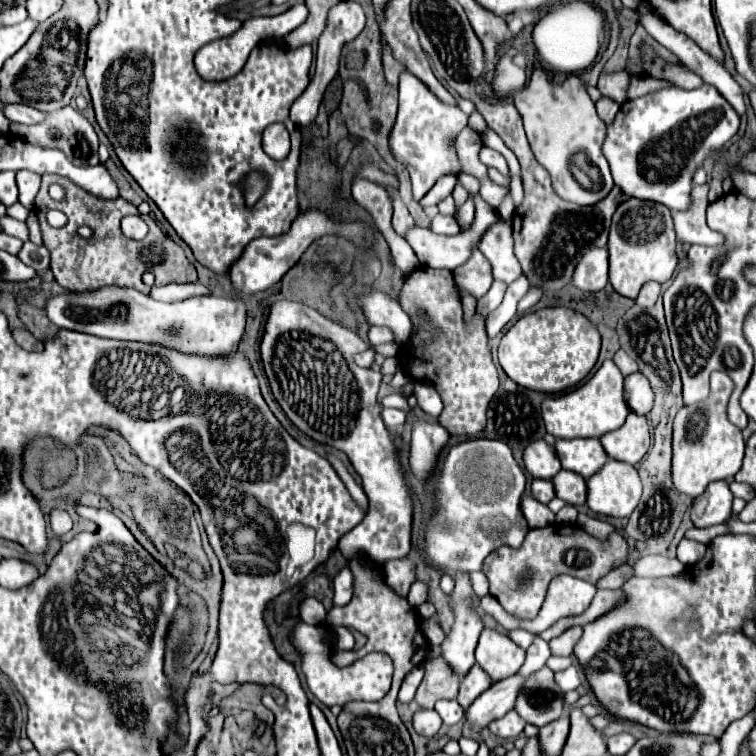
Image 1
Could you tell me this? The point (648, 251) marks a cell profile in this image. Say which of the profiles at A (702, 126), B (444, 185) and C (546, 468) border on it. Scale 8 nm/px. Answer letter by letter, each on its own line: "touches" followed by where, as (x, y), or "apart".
A: touches (652, 201)
B: apart
C: apart

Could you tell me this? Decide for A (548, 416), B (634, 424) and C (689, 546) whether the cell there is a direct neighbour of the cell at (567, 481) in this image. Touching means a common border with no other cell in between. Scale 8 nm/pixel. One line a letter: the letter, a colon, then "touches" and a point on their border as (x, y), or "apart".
A: apart
B: apart
C: apart

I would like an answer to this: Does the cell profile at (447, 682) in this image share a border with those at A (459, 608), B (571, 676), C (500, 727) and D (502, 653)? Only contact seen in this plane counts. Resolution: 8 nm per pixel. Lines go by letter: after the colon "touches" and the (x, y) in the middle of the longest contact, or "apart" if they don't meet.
A: touches (451, 666)
B: apart
C: apart
D: apart

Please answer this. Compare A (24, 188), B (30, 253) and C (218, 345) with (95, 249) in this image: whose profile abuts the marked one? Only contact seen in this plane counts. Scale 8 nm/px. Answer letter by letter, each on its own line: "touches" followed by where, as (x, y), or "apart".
A: touches (37, 192)
B: touches (49, 254)
C: touches (107, 285)

